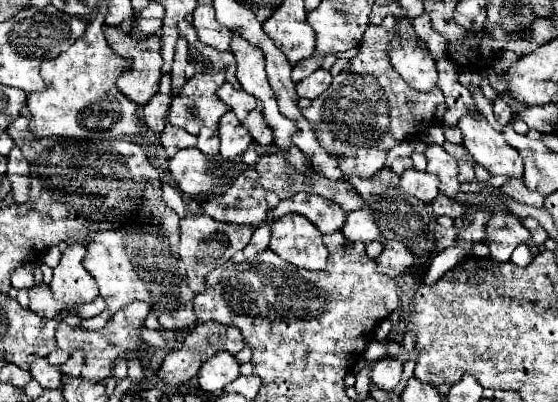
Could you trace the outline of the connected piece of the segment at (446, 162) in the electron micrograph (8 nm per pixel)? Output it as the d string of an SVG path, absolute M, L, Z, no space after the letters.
M431 144L425 150L425 156L427 156L427 172L439 176L439 180L441 180L441 184L439 184L441 194L455 198L459 194L459 180L457 180L459 164L457 164L457 160L449 152L445 152L445 148L441 148L437 144Z

